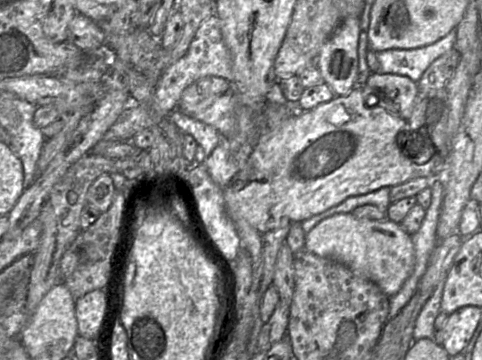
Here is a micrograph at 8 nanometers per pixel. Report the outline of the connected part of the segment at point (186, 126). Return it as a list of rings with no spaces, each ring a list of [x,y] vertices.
[[[181,110],[172,111],[169,118],[184,134],[195,138],[198,145],[204,149],[205,159],[224,141],[214,127],[186,115]]]

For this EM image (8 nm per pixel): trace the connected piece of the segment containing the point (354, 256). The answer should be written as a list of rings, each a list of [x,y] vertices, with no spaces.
[[[352,213],[336,214],[321,221],[306,234],[304,248],[347,266],[356,276],[374,282],[389,298],[401,289],[415,264],[411,236],[400,224],[389,220],[358,219]]]

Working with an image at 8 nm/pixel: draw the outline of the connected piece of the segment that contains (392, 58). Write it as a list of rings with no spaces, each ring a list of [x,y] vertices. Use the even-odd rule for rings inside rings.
[[[455,30],[437,42],[415,49],[388,49],[377,53],[379,73],[406,76],[418,82],[433,61],[450,51],[455,44]]]

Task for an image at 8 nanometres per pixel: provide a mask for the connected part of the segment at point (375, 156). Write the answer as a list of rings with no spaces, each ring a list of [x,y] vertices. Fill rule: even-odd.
[[[357,85],[348,95],[336,96],[327,103],[300,112],[264,136],[254,147],[245,166],[223,188],[224,202],[231,220],[243,218],[260,234],[265,234],[296,222],[302,223],[350,197],[365,195],[383,187],[391,188],[415,178],[437,177],[445,161],[440,154],[424,164],[416,164],[406,158],[397,146],[396,137],[407,121],[382,107],[368,106],[368,99],[377,103],[372,89]]]

